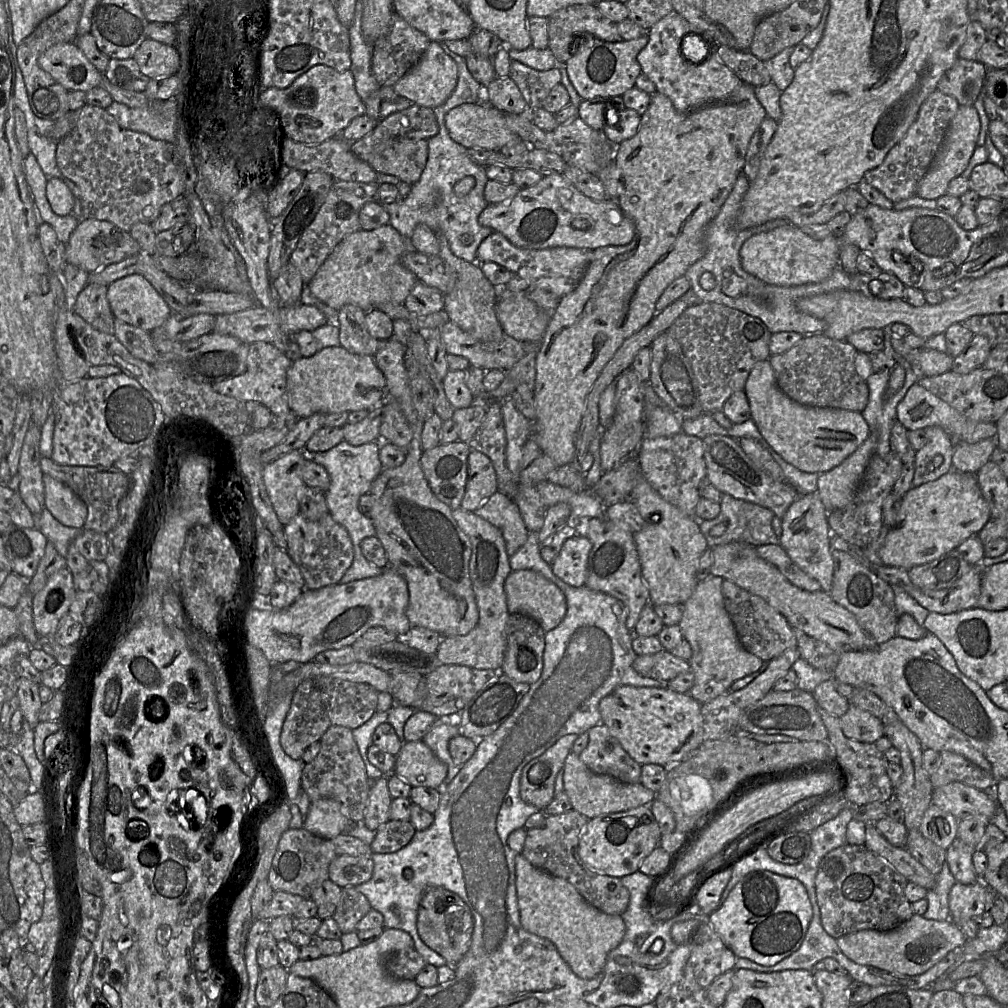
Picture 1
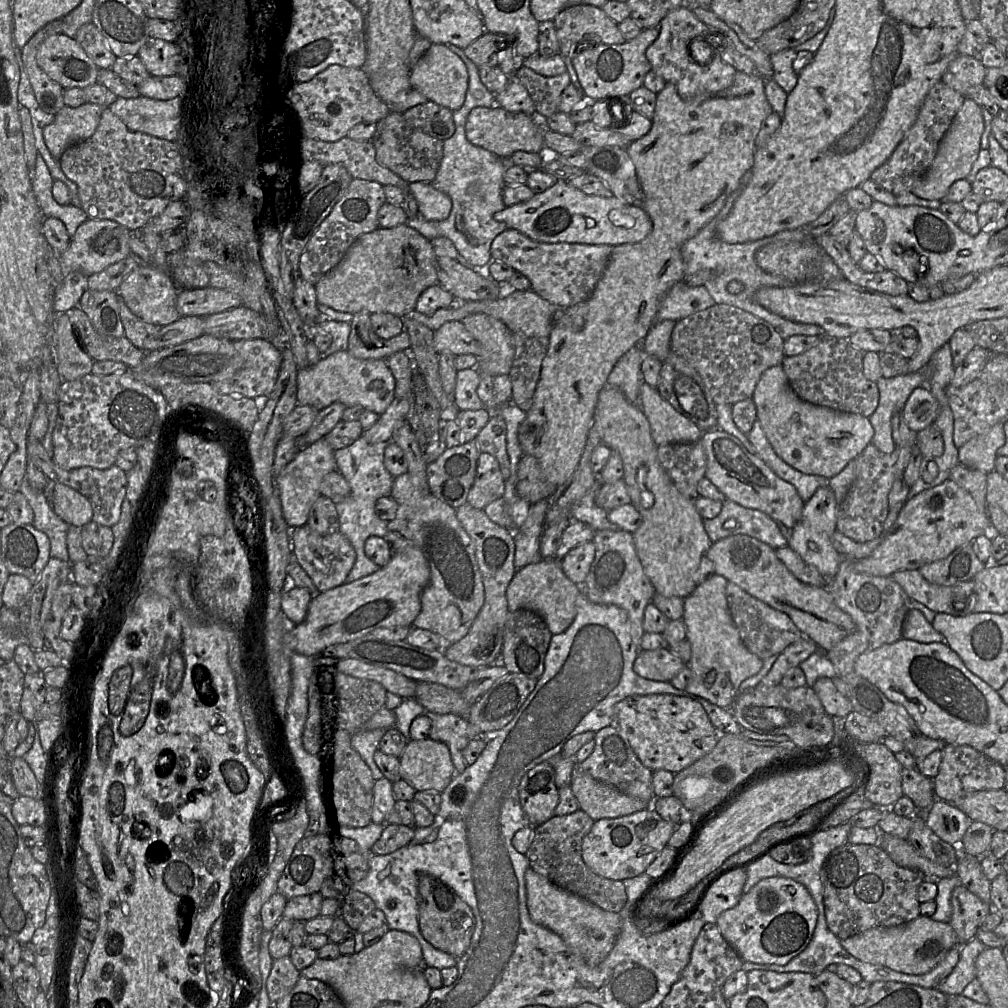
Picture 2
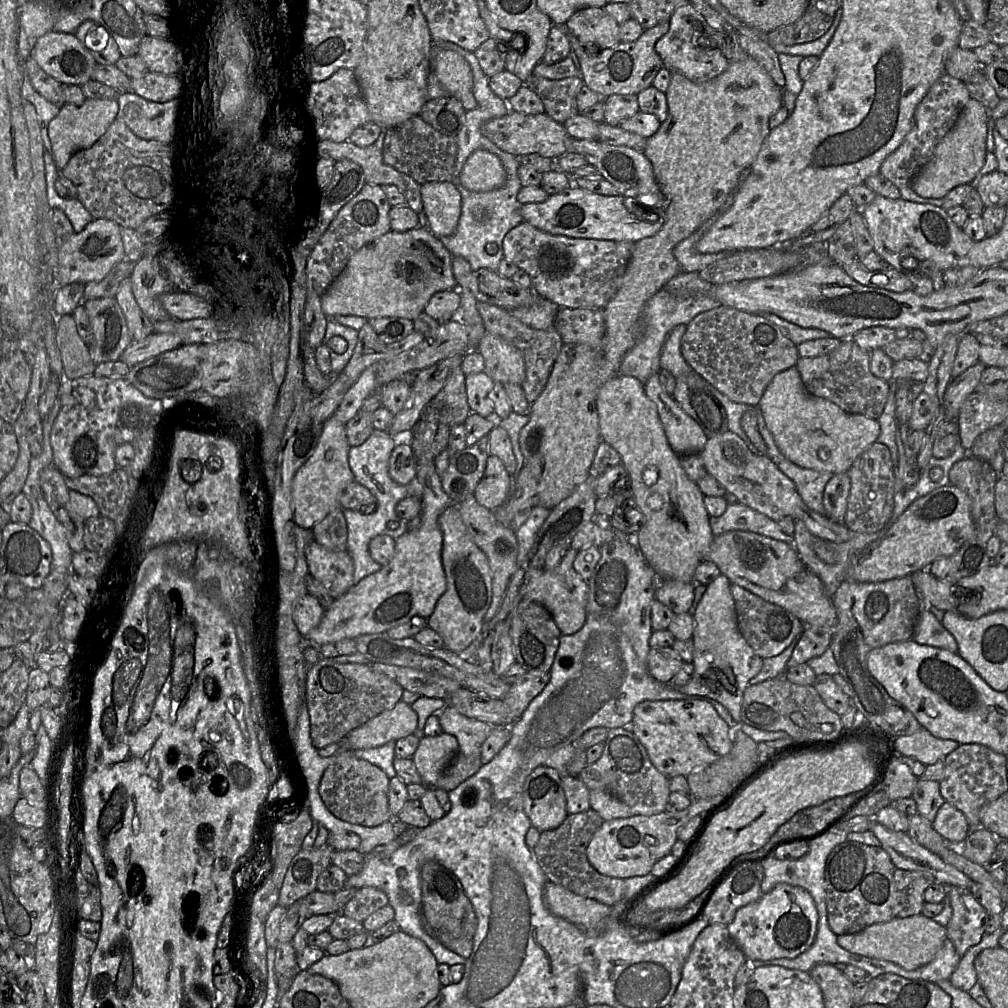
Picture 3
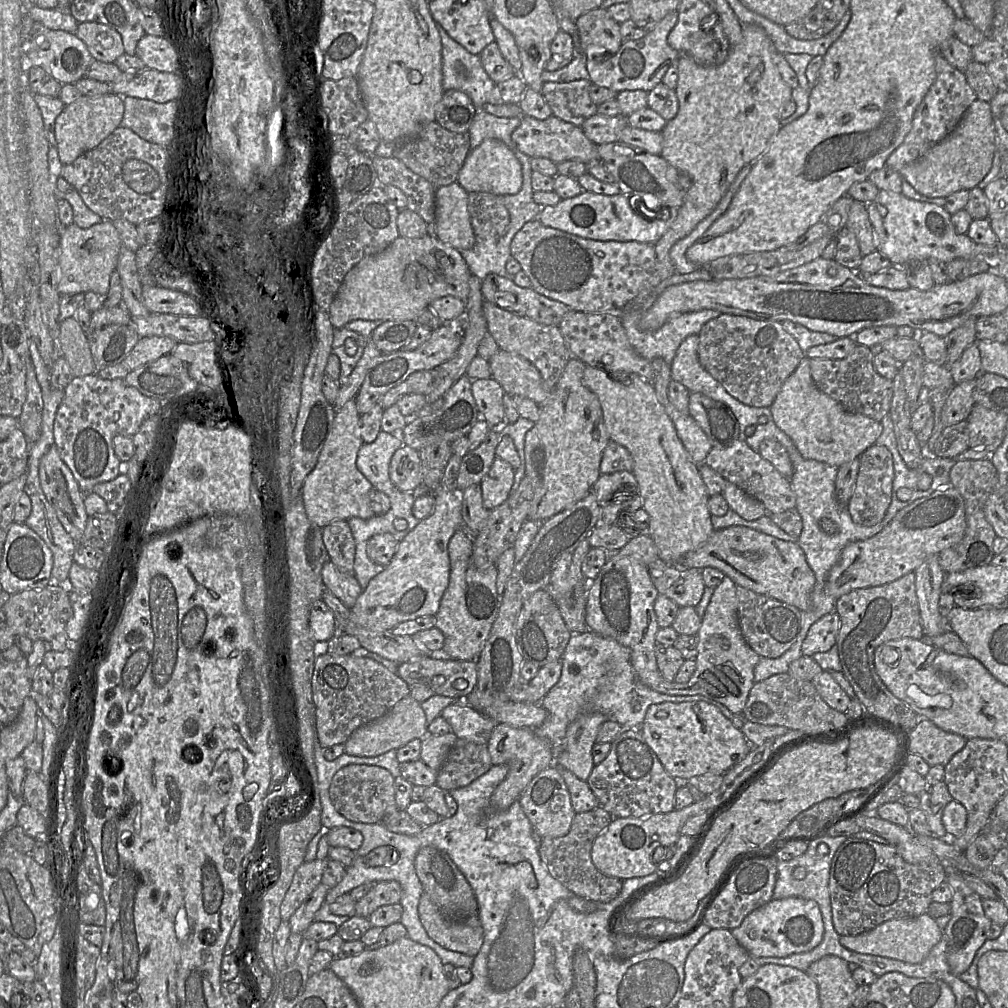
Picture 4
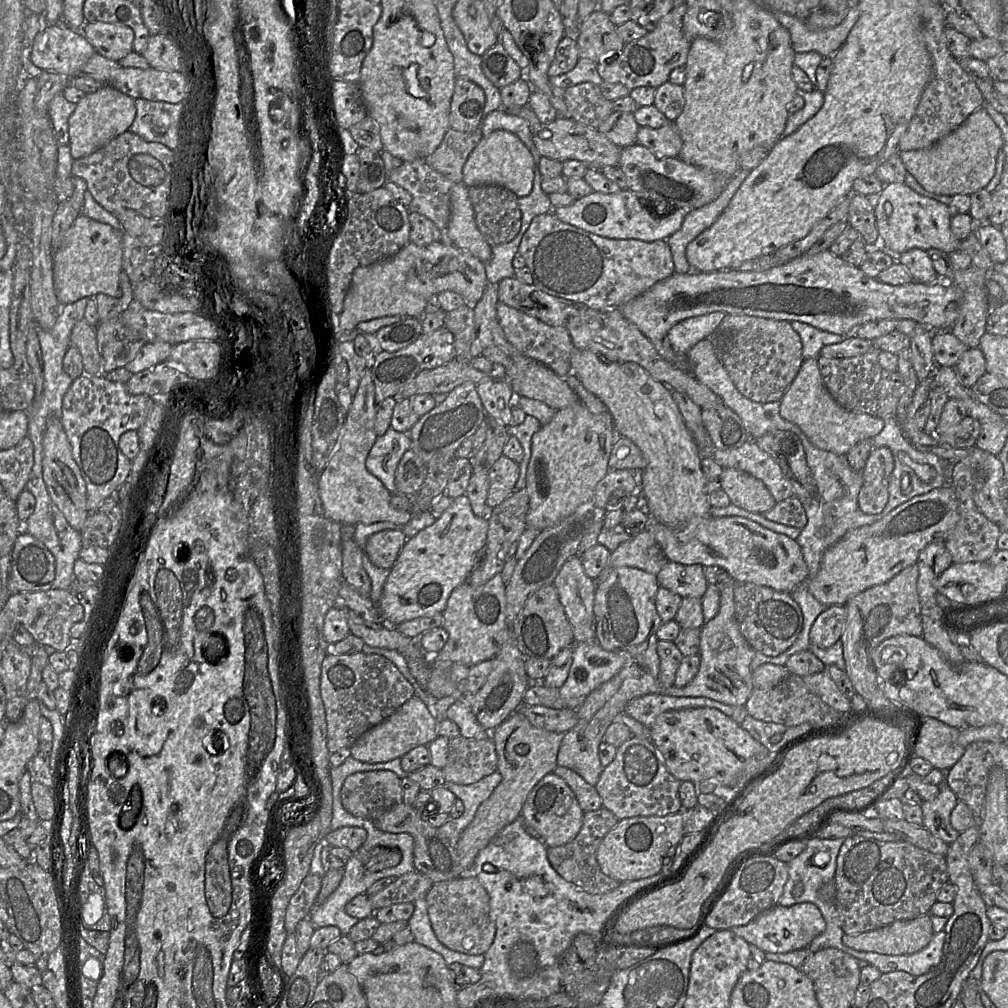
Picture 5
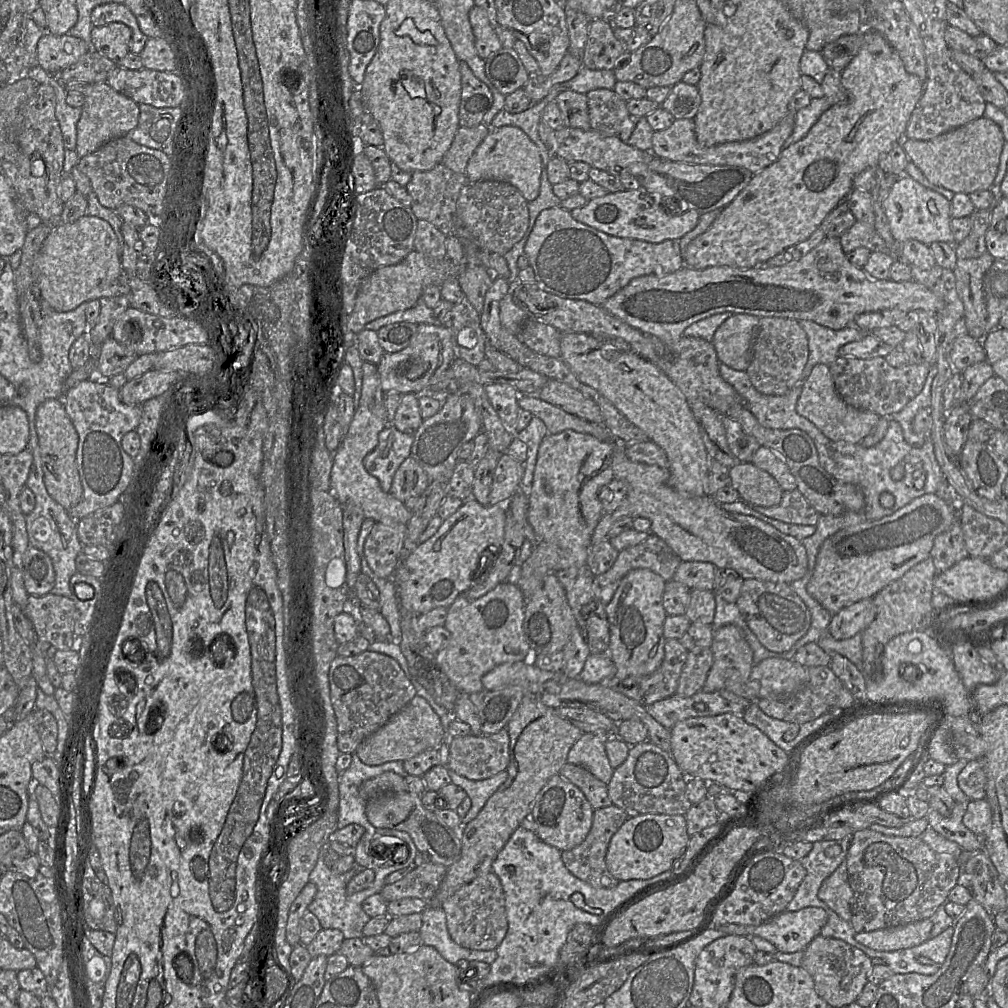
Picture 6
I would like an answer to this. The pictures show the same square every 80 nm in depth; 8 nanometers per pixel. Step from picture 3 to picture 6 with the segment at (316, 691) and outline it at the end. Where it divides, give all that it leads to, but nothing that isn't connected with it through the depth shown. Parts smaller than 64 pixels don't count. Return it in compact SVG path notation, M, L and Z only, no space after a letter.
M378 652L336 656L329 668L331 705L337 721L337 747L341 753L354 754L368 736L382 727L402 709L416 691L398 662Z

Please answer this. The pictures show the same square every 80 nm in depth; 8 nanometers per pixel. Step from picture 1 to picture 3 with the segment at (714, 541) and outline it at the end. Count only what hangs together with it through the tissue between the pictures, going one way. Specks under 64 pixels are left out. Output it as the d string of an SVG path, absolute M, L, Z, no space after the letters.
M739 502L728 503L721 516L709 518L709 525L714 536L740 530L754 532L790 545L794 544L793 536L784 533L777 521Z

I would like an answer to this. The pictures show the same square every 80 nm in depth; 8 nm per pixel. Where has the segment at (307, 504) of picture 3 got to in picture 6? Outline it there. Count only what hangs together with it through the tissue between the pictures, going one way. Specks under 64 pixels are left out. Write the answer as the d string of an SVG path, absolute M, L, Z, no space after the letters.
M364 362L362 366L362 390L354 417L335 452L333 466L330 474L331 490L342 505L355 505L359 507L365 519L373 519L384 524L406 524L411 518L411 512L404 504L393 497L390 492L381 489L377 478L370 475L363 464L367 454L372 452L378 444L379 433L388 426L386 410L383 405L384 391L381 387L377 366Z

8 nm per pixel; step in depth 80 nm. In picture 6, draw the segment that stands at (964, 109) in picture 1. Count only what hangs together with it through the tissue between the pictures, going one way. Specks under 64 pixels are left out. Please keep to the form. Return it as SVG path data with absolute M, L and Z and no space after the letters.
M985 116L931 140L902 140L908 161L914 163L931 183L954 193L965 194L993 188L1004 144L1000 127Z

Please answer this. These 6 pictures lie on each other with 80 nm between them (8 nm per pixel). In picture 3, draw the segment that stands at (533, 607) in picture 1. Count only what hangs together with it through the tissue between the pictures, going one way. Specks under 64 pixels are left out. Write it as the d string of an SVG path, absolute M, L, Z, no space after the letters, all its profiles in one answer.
M570 549L553 570L544 570L543 573L524 585L524 599L542 604L552 615L555 623L563 635L578 632L586 622L588 580L583 579L573 568L577 550Z

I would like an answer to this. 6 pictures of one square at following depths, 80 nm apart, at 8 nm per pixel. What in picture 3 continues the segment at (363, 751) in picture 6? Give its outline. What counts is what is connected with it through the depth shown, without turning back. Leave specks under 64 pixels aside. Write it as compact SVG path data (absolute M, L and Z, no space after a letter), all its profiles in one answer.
M398 701L392 708L384 710L377 716L371 718L361 726L350 731L340 743L340 748L350 750L376 748L388 742L396 742L415 732L418 724L418 716L410 704Z

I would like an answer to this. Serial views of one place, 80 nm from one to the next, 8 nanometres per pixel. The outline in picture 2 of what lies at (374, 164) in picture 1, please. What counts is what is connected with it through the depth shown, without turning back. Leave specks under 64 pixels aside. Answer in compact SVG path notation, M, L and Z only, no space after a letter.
M390 112L377 124L371 141L376 149L376 161L379 165L397 174L410 183L432 183L439 169L443 156L443 141L410 126L402 113Z

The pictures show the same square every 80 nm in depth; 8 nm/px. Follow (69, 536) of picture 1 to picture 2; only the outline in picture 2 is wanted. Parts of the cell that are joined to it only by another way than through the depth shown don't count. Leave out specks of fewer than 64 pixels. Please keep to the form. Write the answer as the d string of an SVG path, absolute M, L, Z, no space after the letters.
M26 477L23 478L20 492L33 510L33 527L43 532L49 539L50 556L69 561L66 537L70 525L55 514L43 491L31 487Z

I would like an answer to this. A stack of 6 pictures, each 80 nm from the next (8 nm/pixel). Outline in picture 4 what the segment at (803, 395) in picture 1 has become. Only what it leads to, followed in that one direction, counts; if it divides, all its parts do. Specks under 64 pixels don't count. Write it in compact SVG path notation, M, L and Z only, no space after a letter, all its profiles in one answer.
M857 345L854 351L843 359L810 359L810 372L817 388L836 400L846 411L860 413L880 422L890 412L894 383L876 371L873 364L874 355L873 348Z

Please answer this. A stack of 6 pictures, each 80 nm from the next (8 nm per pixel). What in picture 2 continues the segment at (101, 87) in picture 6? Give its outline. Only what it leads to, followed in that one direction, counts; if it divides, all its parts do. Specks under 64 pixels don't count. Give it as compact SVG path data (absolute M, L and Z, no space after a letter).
M89 102L75 108L62 107L43 132L52 156L59 161L69 147L89 139L98 127L103 109Z

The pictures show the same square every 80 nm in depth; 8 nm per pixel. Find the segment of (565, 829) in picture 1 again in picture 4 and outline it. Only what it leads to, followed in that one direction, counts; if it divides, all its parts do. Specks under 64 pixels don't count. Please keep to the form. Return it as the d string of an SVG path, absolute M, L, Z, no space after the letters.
M602 807L576 814L567 835L558 838L541 838L538 847L540 859L548 873L575 896L598 903L616 898L622 889L622 880L607 877L599 872L591 860L591 849L596 838L605 831L613 817Z

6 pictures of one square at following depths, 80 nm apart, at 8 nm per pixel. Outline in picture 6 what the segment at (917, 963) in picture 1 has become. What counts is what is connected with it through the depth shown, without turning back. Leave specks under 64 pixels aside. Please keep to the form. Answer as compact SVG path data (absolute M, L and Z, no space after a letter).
M922 919L905 925L875 930L871 932L859 932L855 940L877 951L898 951L916 947L928 939L932 930L931 919Z

